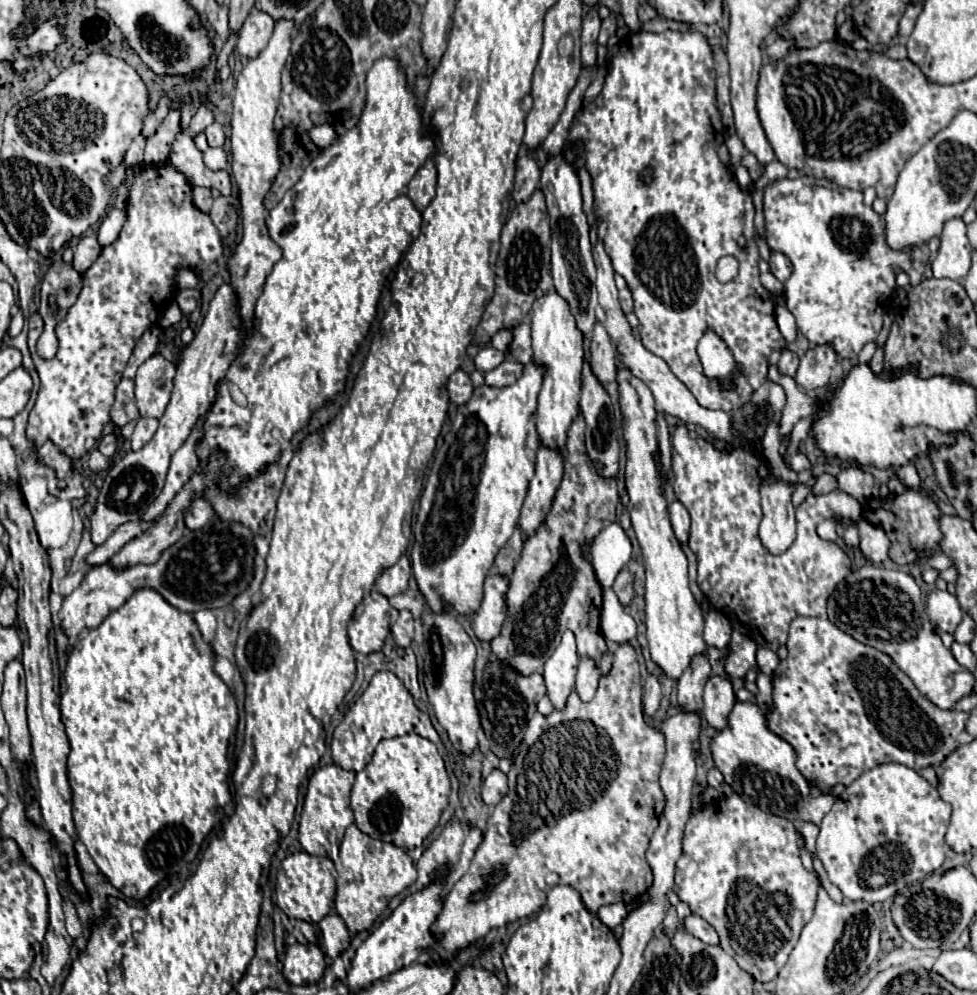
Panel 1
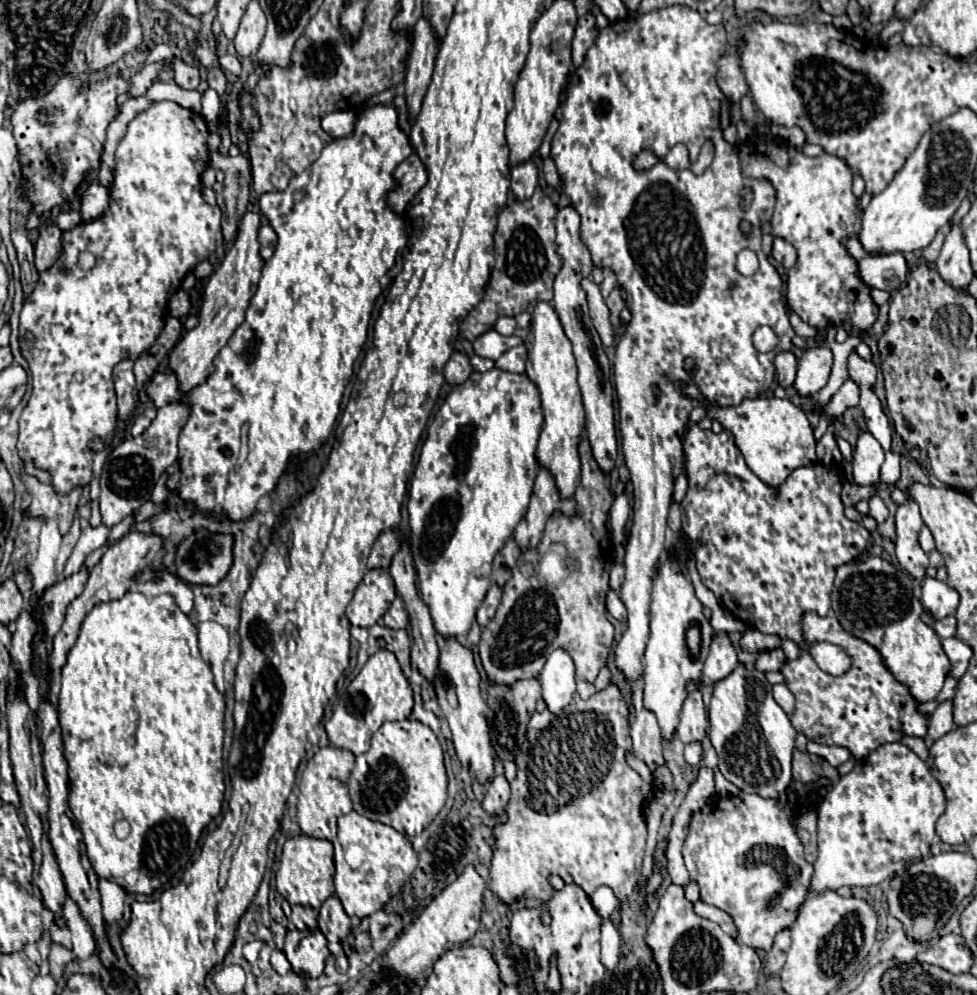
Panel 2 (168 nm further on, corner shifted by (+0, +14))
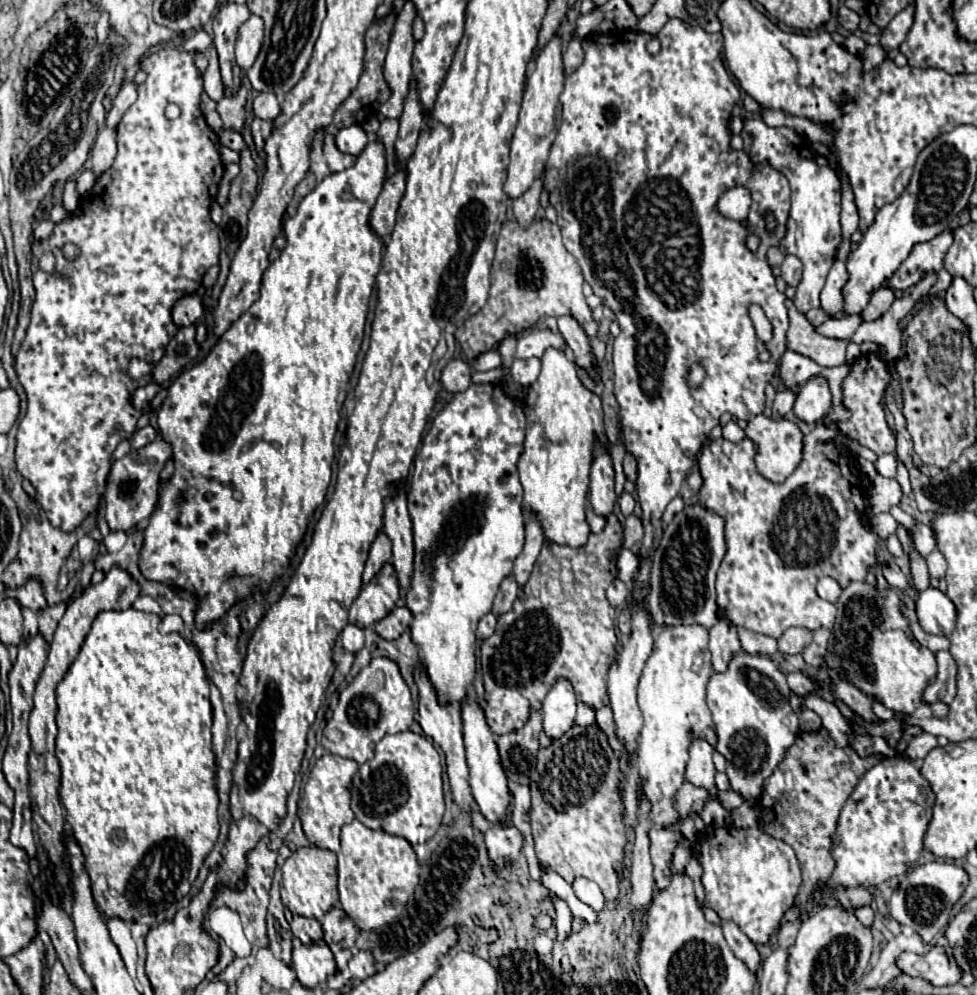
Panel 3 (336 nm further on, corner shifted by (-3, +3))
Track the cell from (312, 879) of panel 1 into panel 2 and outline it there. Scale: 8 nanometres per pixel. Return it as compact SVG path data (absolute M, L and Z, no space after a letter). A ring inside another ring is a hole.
M305 834L289 838L285 842L275 880L277 880L277 892L291 906L312 906L314 909L319 909L329 896L335 894L334 876L334 848L331 842L317 840L317 838L311 838Z

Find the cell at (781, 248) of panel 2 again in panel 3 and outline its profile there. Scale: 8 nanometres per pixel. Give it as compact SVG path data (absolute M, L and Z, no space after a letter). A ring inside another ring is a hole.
M786 255L784 263L782 263L782 279L786 281L786 285L796 287L802 279L802 261L794 255Z

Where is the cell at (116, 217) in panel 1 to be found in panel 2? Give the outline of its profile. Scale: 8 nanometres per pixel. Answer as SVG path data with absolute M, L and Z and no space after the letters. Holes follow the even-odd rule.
M91 184L83 194L81 194L81 216L83 220L95 220L105 214L105 210L111 204L111 194L109 188L101 184Z

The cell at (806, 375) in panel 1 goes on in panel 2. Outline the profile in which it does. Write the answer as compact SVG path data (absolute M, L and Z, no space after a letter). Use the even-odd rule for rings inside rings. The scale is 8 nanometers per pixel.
M827 346L805 348L797 366L797 378L793 386L801 396L811 396L827 384L831 368L833 368L833 352Z

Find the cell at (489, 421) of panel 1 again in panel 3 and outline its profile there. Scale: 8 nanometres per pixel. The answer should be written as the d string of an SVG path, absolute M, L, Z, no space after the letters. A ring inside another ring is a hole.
M470 385L466 391L456 393L454 399L436 415L436 419L432 421L432 427L428 429L426 437L422 439L420 451L414 457L414 475L412 475L412 483L410 483L410 493L408 493L408 509L410 509L410 517L414 523L414 573L412 573L412 583L406 591L406 607L412 613L412 623L410 623L410 637L412 643L416 645L418 653L422 655L422 661L426 665L428 671L428 679L436 691L436 697L442 703L464 703L464 699L470 693L474 675L476 675L476 657L474 657L474 649L476 649L476 627L478 621L490 613L492 609L492 601L494 595L502 583L504 577L508 577L512 573L514 567L514 559L520 555L522 545L524 545L524 513L522 513L522 495L524 489L520 485L518 479L518 469L516 469L516 461L518 461L518 453L522 453L522 437L524 437L524 427L526 427L526 417L520 405L516 405L516 401L508 399L504 389L500 385Z

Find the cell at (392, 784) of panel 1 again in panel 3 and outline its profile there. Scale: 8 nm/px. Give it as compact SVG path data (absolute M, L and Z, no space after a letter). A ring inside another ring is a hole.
M412 731L384 735L376 743L374 757L360 765L360 779L364 809L354 809L358 821L370 829L404 837L412 845L434 837L444 815L442 763L438 751L424 735Z

